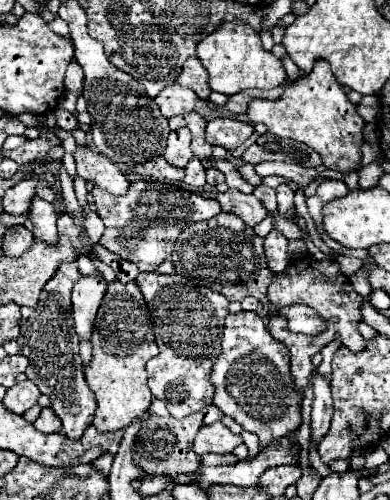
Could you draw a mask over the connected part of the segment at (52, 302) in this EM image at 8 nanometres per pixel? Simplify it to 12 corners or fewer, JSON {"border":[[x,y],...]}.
{"border":[[64,262],[46,282],[28,338],[26,376],[52,398],[72,440],[92,424]]}

